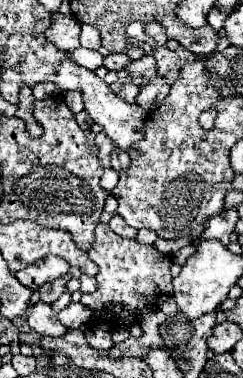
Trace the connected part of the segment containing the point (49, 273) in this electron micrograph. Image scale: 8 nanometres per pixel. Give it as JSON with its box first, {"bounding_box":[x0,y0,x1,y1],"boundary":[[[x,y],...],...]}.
{"bounding_box":[16,255,70,289],"boundary":[[[48,255],[48,257],[42,257],[40,261],[28,265],[26,269],[18,271],[16,273],[16,279],[30,287],[30,289],[38,289],[40,285],[48,283],[48,281],[56,281],[60,279],[62,275],[66,275],[70,269],[70,265],[62,259],[62,257],[56,257],[56,255]]]}

